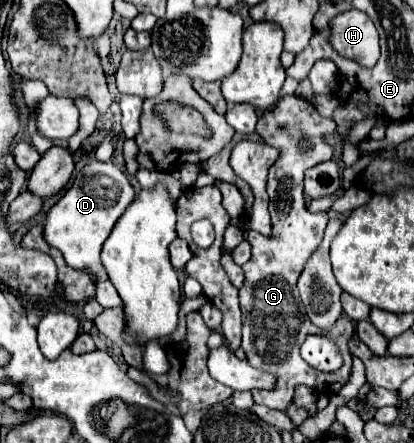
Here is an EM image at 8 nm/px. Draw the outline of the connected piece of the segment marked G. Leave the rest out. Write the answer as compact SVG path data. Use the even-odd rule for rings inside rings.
M286 96L286 98L280 98L276 106L272 106L270 110L266 110L258 124L256 124L256 134L262 136L262 140L272 146L276 146L280 150L280 160L276 160L276 164L270 168L270 174L268 174L268 194L270 194L270 216L272 216L272 236L262 236L258 232L246 232L244 238L252 244L252 258L242 266L244 268L244 274L246 274L246 280L244 280L244 286L240 288L240 308L242 308L242 348L246 352L246 360L248 364L252 364L254 368L264 368L264 372L272 372L272 376L276 376L276 388L272 388L272 392L264 392L264 390L256 390L252 392L254 396L254 402L256 404L264 404L268 408L274 408L274 410L286 410L286 406L292 402L292 396L294 396L294 388L300 386L300 384L306 384L308 388L312 390L318 390L318 392L324 392L324 394L334 394L346 380L348 380L348 374L350 374L350 368L352 368L352 356L350 352L346 350L346 346L340 350L342 356L344 356L344 364L340 370L336 372L318 372L314 368L310 368L302 356L300 356L300 346L302 342L306 340L308 334L320 334L320 328L312 326L306 312L304 312L304 306L302 306L302 300L298 296L298 288L296 288L296 280L308 260L308 256L312 256L312 252L320 246L320 240L322 240L322 234L324 234L324 228L326 228L326 222L328 222L328 214L310 214L304 206L304 188L302 188L302 182L304 182L304 174L306 170L310 170L312 166L320 164L320 162L326 162L326 160L332 160L332 146L326 142L326 136L332 136L336 132L336 124L334 120L328 120L328 118L322 118L316 108L302 100L302 98L296 98L296 96ZM306 142L308 148L302 148L300 144Z

